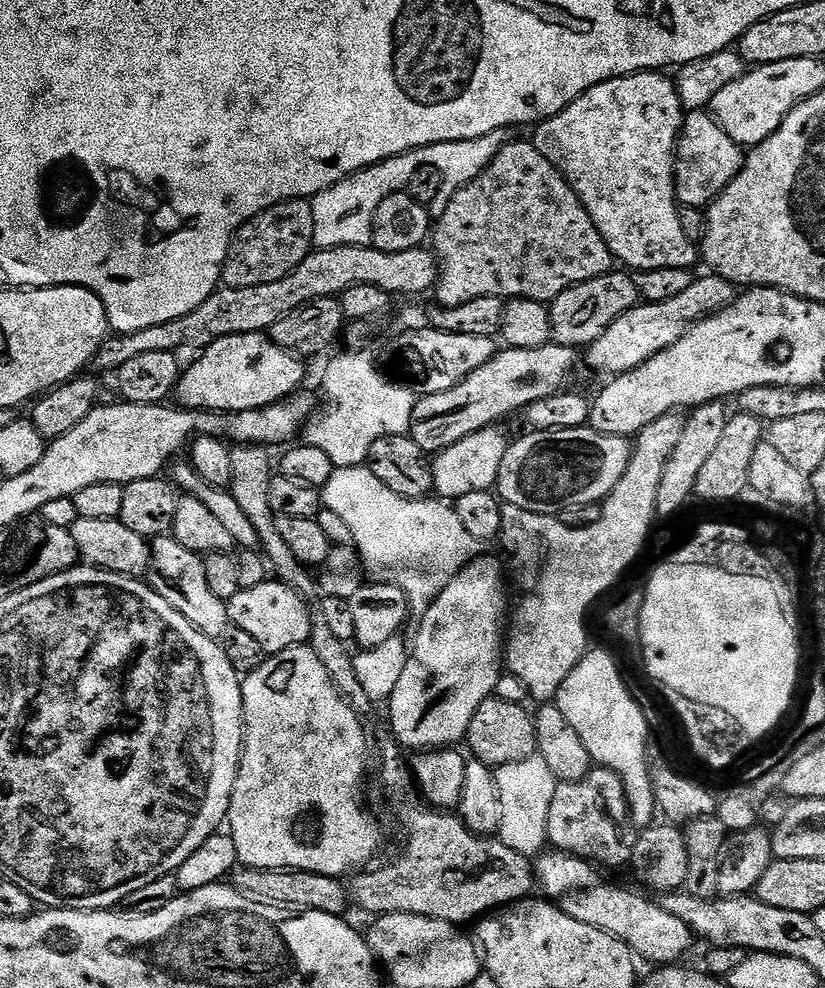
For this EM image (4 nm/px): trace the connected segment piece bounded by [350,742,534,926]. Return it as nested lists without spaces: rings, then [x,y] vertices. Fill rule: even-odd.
[[[395,742],[385,746],[380,784],[390,795],[408,800],[400,808],[400,820],[408,824],[408,841],[397,860],[373,872],[364,870],[351,877],[351,903],[371,914],[409,912],[464,926],[467,920],[479,921],[525,899],[531,893],[528,891],[534,888],[533,861],[510,850],[510,846],[498,838],[470,832],[460,817],[451,811],[431,806],[416,808],[412,801],[418,796],[416,782],[409,761],[404,761],[400,752],[401,745]]]

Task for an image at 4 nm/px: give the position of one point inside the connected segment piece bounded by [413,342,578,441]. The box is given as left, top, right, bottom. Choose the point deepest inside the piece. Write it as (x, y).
(509, 381)

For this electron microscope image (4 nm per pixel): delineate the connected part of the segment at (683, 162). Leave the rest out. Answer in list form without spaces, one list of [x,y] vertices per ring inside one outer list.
[[[707,111],[688,112],[686,116],[686,131],[681,135],[679,144],[676,145],[676,199],[685,208],[703,208],[707,209],[716,197],[720,196],[726,190],[726,186],[730,186],[730,182],[739,174],[744,166],[746,152],[741,145],[734,142],[734,138],[730,138],[730,134],[726,134],[726,130],[722,130],[722,126],[718,126],[718,122]]]

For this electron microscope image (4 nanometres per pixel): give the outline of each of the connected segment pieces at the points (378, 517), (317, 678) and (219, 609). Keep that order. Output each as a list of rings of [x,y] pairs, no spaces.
[[[367,466],[352,468],[336,468],[330,474],[330,482],[326,482],[322,489],[323,507],[329,508],[334,514],[338,514],[338,518],[342,518],[342,522],[346,522],[346,526],[350,526],[350,534],[352,535],[352,544],[358,553],[360,562],[365,573],[368,572],[373,581],[384,582],[398,586],[398,590],[404,592],[404,597],[408,600],[411,611],[416,614],[423,614],[428,609],[428,605],[433,604],[437,594],[441,592],[449,582],[463,570],[471,560],[477,559],[478,542],[474,538],[470,538],[470,534],[466,530],[466,526],[462,526],[462,522],[458,519],[455,507],[451,503],[445,502],[440,498],[425,498],[422,500],[411,500],[402,494],[394,494],[394,490],[390,490],[390,486],[386,486],[378,477],[373,474],[371,468]]]
[[[310,646],[271,653],[262,666],[243,677],[242,687],[244,751],[240,753],[240,769],[226,821],[239,863],[245,868],[282,868],[337,878],[343,877],[343,872],[363,869],[379,850],[384,832],[364,809],[368,736],[356,717],[357,709],[340,695]]]
[[[171,534],[157,536],[150,544],[150,583],[174,610],[182,615],[196,627],[199,632],[206,634],[211,640],[219,641],[230,626],[228,619],[228,605],[226,600],[210,590],[207,581],[205,557],[198,552],[186,550],[182,542],[178,542]]]

